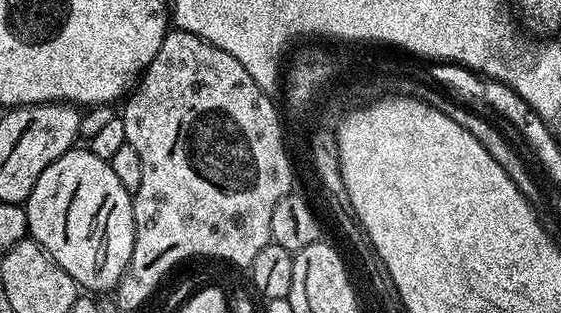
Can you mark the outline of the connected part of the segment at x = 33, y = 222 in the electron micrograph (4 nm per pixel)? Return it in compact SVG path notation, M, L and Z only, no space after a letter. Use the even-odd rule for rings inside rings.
M72 148L67 150L53 164L49 164L49 168L45 168L45 172L41 172L41 176L37 176L37 184L33 184L33 192L26 200L25 209L27 211L27 228L30 237L38 242L44 250L50 254L51 259L67 273L70 278L75 281L76 287L85 289L87 292L95 292L91 290L107 290L114 291L118 286L124 274L127 273L127 265L131 262L131 253L133 252L133 244L135 243L135 204L133 201L132 191L125 188L125 184L121 184L121 180L117 180L117 172L113 172L110 161L105 158L97 157L90 148Z

